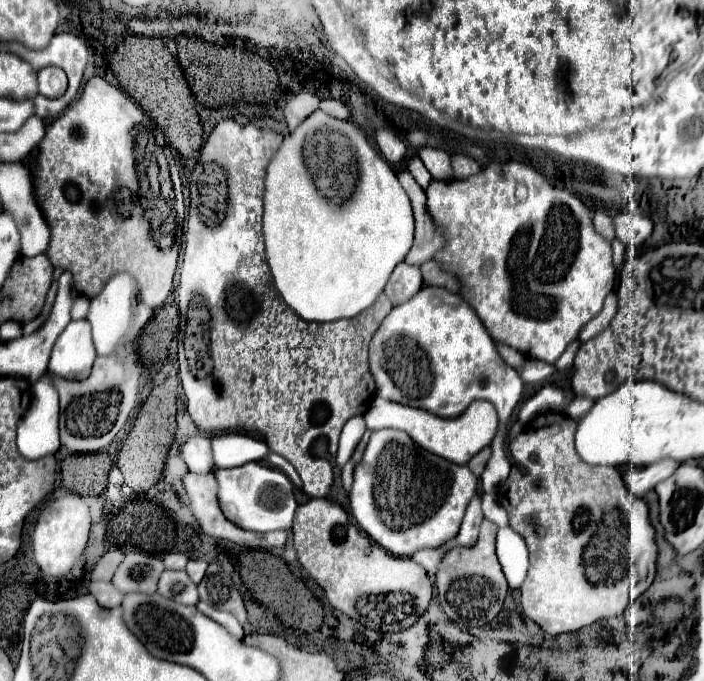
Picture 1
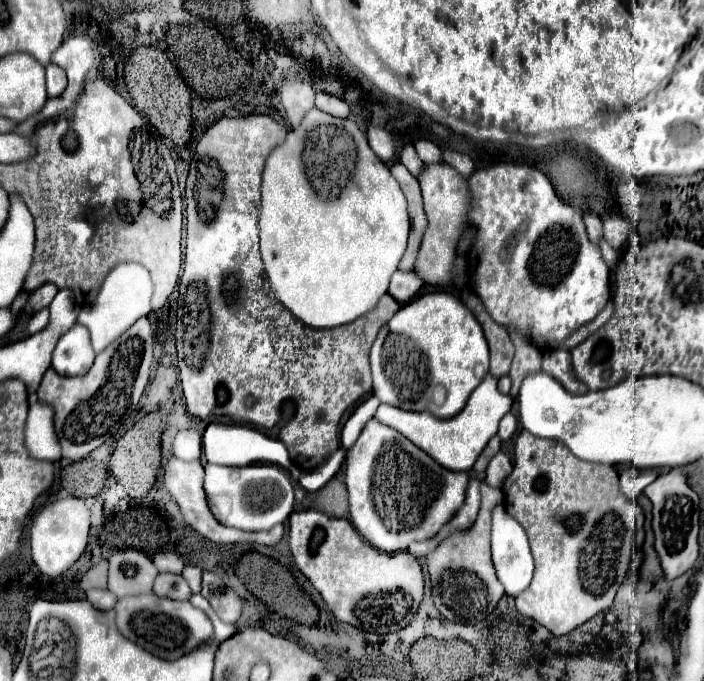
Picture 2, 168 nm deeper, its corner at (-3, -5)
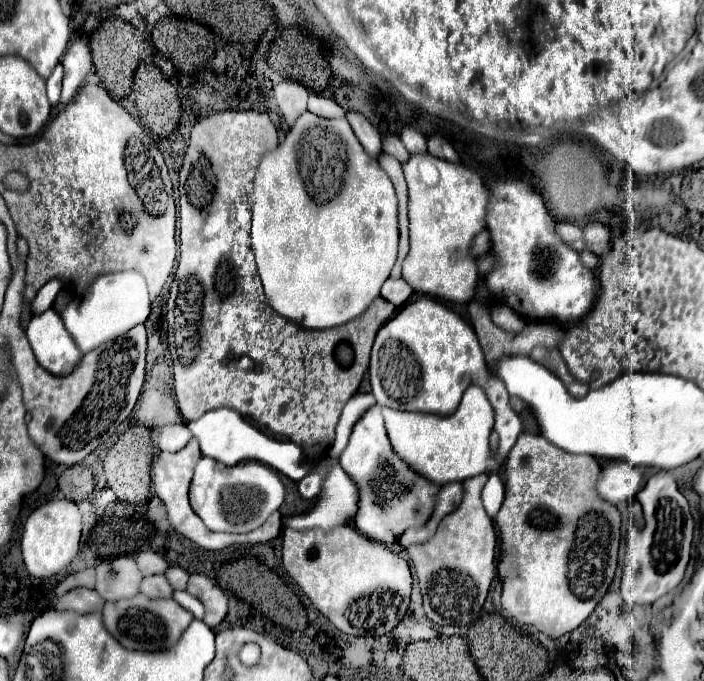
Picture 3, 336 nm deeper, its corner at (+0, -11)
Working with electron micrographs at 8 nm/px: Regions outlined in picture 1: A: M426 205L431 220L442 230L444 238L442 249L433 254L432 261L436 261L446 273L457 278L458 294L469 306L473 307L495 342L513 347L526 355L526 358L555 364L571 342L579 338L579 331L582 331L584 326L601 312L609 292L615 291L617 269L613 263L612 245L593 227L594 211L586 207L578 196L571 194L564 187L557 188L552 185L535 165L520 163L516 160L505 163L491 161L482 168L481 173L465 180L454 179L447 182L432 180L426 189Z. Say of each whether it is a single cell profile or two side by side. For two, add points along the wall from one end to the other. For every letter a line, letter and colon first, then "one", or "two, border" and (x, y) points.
A: one

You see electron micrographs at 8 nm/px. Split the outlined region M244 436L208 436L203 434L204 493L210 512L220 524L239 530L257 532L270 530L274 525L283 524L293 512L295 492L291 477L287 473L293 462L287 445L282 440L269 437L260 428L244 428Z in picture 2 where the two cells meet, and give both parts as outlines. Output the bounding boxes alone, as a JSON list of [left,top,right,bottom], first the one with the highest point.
[[202,428,293,469],[204,462,295,532]]

